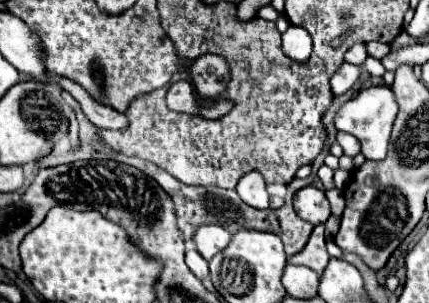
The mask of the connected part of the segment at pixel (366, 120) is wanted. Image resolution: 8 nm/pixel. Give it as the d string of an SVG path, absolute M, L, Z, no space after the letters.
M387 85L365 87L365 89L359 91L357 97L353 97L351 101L341 105L341 109L335 113L333 123L335 123L337 131L351 133L359 139L361 153L365 155L365 159L381 161L387 155L389 133L391 133L391 125L395 121L395 115L397 115L397 101L395 101L395 95L391 91L391 87L387 87Z

